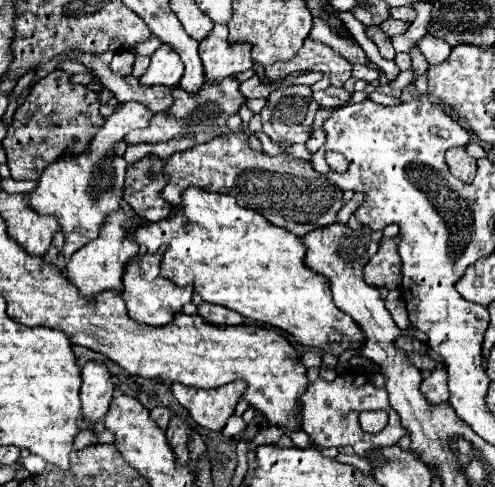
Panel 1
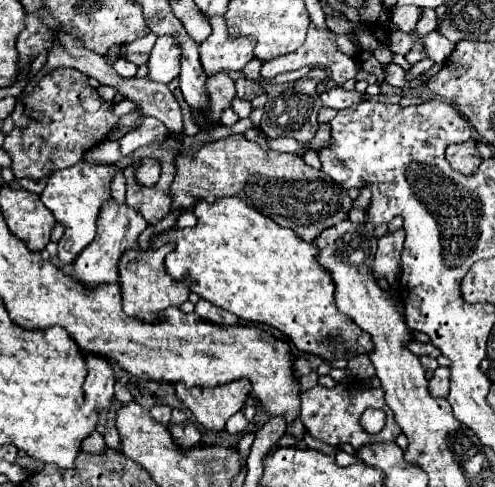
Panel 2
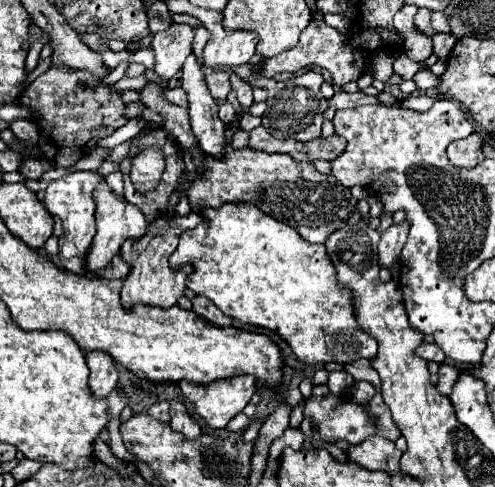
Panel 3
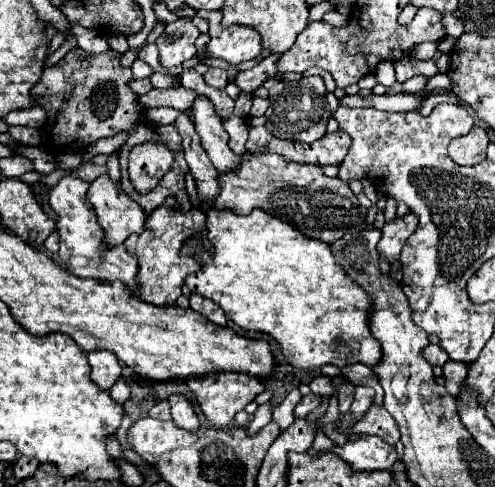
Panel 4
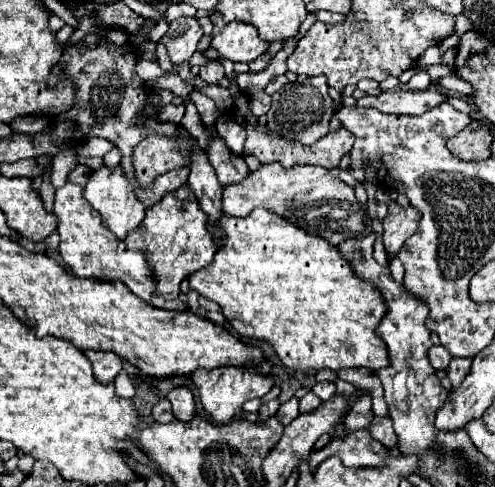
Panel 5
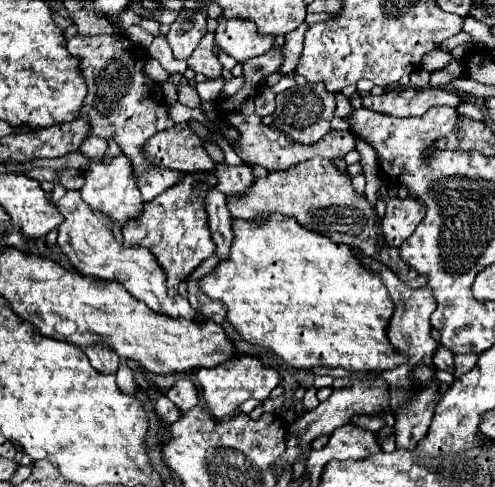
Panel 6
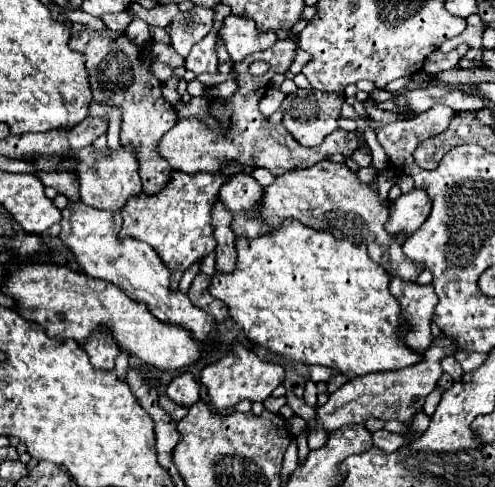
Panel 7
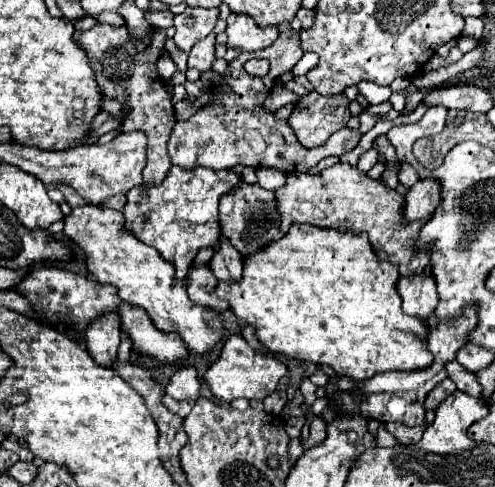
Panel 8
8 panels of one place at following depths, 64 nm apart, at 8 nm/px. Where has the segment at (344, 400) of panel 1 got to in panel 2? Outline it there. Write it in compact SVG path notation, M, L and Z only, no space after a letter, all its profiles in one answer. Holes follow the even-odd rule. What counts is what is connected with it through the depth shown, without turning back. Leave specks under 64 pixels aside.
M346 380L346 382L336 384L334 388L314 386L312 390L304 392L300 396L300 400L302 400L302 414L300 414L300 418L302 418L304 426L306 426L306 430L314 438L318 438L318 440L322 440L322 442L326 442L330 446L338 446L338 444L348 442L348 444L354 446L354 450L358 450L364 444L370 444L370 442L376 442L376 440L394 442L400 436L400 428L396 426L394 414L392 414L392 410L388 408L388 404L384 400L382 388L366 390L366 388L360 388L358 380ZM366 408L378 408L378 410L382 410L386 414L386 424L384 424L384 428L378 434L368 434L360 426L360 416L362 416L362 412Z

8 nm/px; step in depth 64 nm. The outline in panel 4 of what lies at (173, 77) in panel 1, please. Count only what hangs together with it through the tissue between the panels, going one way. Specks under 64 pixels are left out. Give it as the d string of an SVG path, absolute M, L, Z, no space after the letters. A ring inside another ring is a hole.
M180 18L176 22L166 24L164 34L156 40L162 66L170 70L194 58L196 54L194 42L198 36L200 36L200 30L188 18Z

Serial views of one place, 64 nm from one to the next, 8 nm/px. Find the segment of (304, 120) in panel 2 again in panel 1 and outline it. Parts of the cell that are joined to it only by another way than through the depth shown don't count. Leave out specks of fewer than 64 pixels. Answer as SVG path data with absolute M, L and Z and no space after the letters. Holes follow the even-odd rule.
M280 86L274 88L268 96L266 106L262 108L262 126L264 132L272 142L290 142L290 144L306 144L306 140L312 136L314 128L314 114L320 106L312 100L312 88L310 86Z

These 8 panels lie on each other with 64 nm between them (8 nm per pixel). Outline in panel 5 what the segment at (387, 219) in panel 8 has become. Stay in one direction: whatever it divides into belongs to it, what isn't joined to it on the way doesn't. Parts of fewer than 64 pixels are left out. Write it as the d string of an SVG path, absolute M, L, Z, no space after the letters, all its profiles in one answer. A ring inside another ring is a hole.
M278 162L264 164L260 170L248 174L244 182L226 186L222 206L228 216L248 216L254 208L266 208L310 234L324 236L330 244L340 244L350 236L368 236L372 232L366 206L356 200L354 188L334 178L330 170L322 166L296 164L292 168L282 168Z

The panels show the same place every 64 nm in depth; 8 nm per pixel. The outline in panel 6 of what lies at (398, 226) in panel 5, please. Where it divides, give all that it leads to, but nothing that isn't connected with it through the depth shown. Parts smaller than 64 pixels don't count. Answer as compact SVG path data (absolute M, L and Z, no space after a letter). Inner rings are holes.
M386 198L386 216L382 220L382 232L390 246L400 246L406 238L412 236L416 226L424 218L424 204L414 198Z

